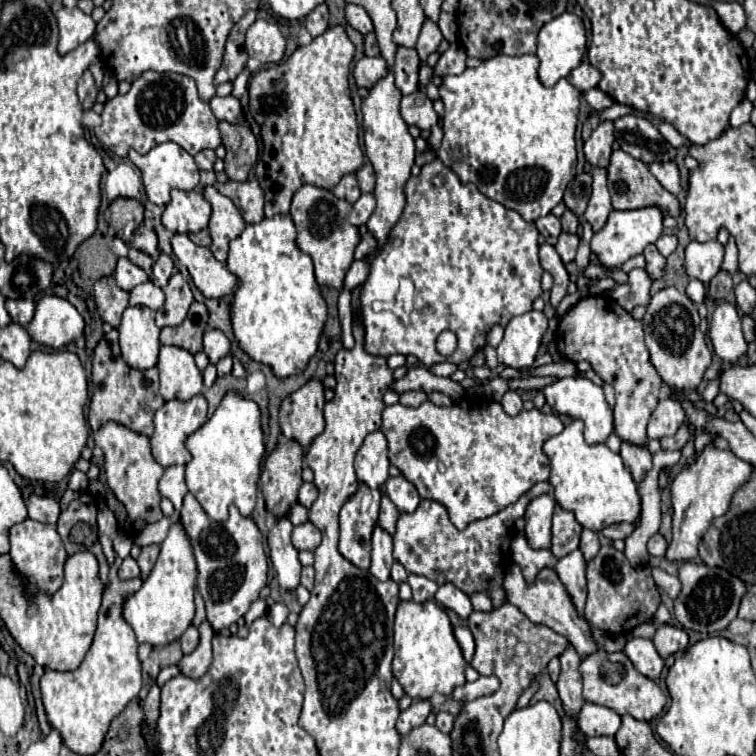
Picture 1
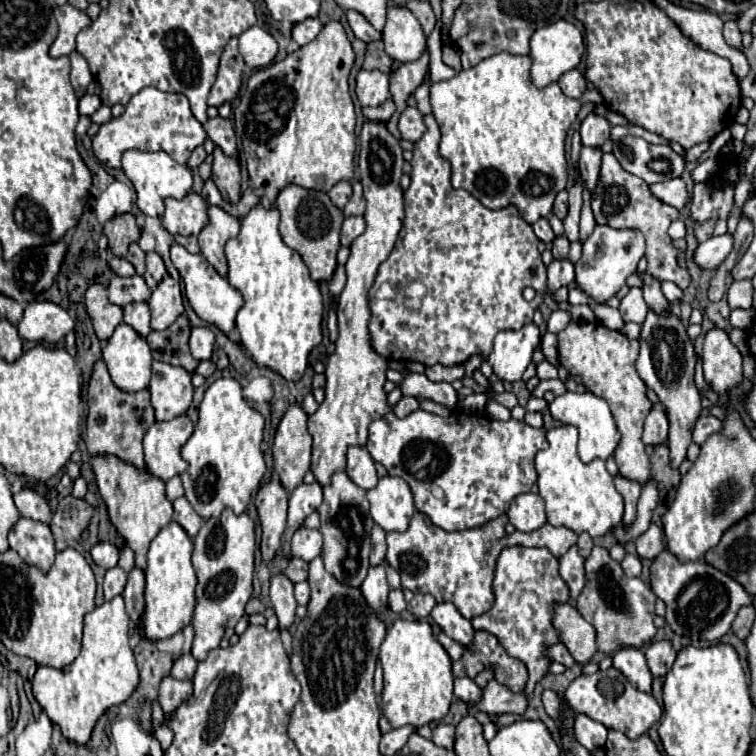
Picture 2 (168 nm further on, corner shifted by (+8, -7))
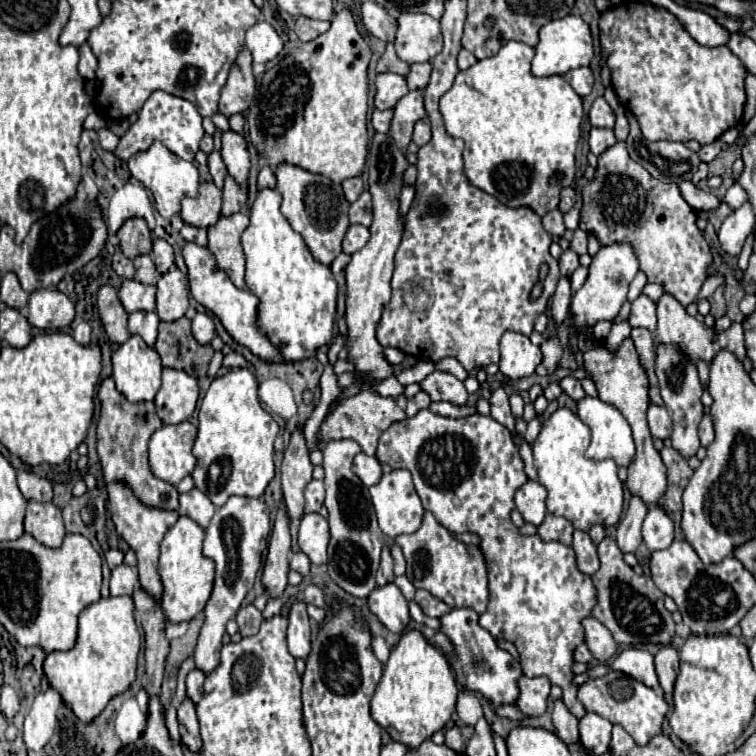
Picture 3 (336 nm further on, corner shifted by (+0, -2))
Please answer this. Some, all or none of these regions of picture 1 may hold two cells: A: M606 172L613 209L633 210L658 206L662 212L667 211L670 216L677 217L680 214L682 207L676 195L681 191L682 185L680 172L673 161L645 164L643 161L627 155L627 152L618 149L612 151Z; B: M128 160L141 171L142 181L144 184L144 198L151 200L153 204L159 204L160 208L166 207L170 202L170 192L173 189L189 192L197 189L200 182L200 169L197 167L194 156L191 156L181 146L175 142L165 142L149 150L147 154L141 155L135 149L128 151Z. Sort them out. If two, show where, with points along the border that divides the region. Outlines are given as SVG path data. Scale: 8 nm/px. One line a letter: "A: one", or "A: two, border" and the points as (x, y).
A: two, border (647, 164), (646, 166), (650, 173), (667, 190), (676, 194)
B: one

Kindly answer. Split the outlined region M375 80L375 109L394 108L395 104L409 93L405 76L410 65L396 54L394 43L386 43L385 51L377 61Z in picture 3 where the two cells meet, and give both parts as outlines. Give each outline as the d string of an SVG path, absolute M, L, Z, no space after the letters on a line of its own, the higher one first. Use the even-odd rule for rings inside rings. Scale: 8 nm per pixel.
M386 43L385 51L379 57L376 68L378 73L394 72L394 74L405 77L409 72L410 65L396 54L394 43Z
M394 72L378 73L375 80L375 109L394 108L395 104L409 91L404 76Z

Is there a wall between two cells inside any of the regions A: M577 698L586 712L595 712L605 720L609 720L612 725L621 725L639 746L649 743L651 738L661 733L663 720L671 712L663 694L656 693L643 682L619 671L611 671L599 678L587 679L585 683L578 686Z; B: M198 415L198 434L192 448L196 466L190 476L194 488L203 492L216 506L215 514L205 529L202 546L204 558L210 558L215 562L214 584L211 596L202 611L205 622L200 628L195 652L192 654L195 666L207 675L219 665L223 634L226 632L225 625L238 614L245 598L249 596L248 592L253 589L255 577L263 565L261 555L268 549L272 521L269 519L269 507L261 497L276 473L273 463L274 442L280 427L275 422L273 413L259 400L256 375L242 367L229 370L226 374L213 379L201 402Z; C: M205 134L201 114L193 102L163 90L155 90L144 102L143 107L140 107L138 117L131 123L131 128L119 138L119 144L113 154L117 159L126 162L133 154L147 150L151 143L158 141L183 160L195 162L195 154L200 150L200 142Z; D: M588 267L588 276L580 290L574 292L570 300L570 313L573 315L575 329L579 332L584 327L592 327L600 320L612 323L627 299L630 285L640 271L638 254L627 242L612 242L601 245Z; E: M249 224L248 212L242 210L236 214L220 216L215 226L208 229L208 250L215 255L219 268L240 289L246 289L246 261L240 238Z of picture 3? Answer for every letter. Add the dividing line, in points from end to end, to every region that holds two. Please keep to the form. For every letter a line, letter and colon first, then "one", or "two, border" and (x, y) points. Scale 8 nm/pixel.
A: one
B: two, border (260, 498), (234, 494), (222, 505), (216, 507)
C: one
D: one
E: one

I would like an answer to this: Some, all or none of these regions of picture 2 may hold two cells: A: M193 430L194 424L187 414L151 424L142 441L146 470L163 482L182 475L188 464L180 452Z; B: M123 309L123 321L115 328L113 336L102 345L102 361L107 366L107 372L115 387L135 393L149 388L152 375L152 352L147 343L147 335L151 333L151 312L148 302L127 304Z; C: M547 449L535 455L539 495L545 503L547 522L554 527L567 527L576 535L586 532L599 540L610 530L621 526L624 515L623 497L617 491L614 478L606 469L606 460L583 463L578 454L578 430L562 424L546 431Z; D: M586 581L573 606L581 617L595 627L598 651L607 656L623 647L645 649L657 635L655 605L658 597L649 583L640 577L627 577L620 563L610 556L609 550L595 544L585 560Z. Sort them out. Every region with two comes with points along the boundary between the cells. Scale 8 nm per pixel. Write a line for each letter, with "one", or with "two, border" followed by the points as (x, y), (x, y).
A: one
B: two, border (122, 323), (124, 322), (132, 326), (145, 338)
C: one
D: one

